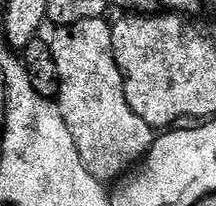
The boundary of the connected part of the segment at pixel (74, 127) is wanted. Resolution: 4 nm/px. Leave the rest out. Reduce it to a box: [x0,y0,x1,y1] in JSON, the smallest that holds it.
[50,18,154,184]

